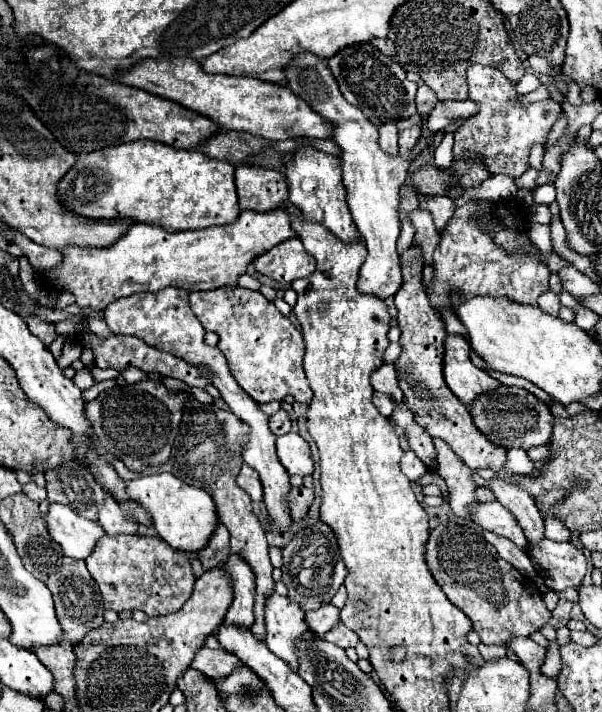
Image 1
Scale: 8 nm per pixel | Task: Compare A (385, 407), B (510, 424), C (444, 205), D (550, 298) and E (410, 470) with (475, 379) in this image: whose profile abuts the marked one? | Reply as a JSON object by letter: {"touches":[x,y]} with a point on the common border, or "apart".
{"A":"apart","B":{"touches":[482,393]},"C":"apart","D":"apart","E":"apart"}

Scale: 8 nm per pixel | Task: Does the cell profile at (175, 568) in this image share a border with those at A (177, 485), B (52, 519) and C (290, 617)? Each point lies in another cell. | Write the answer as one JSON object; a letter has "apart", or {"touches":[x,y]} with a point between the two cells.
{"A":{"touches":[169,544]},"B":{"touches":[94,546]},"C":"apart"}

